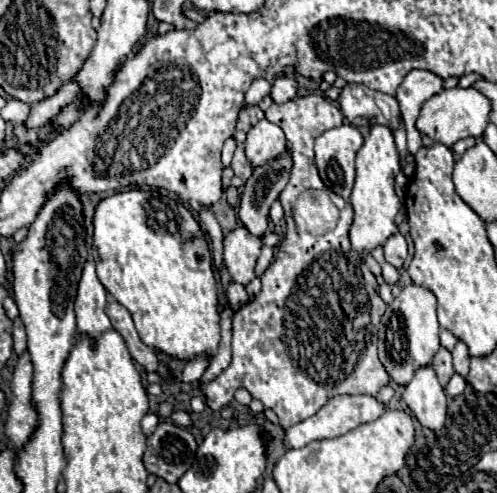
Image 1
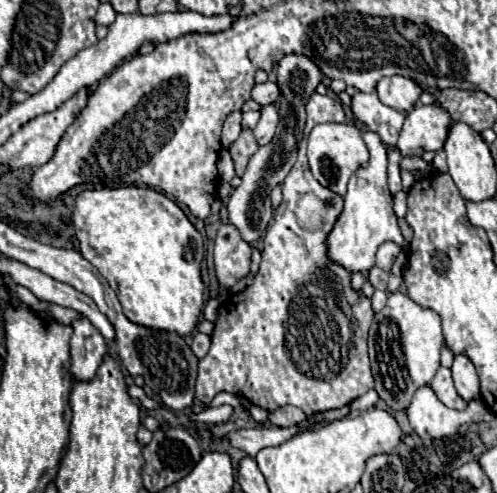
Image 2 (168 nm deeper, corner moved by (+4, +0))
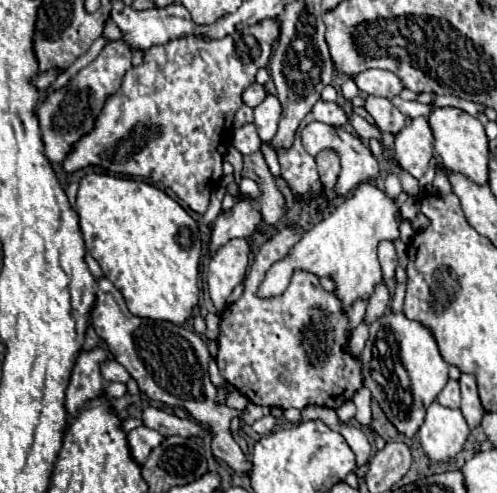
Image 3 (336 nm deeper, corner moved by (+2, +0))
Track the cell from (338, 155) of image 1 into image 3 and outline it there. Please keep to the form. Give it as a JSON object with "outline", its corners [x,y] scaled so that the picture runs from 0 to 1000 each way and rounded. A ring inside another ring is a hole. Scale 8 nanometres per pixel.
{"outline":[[[628,247],[620,252],[612,264],[608,264],[608,292],[616,300],[620,312],[636,316],[640,308],[648,304],[672,304],[684,320],[684,353],[680,353],[680,365],[676,365],[676,394],[680,398],[696,398],[708,381],[716,381],[724,369],[736,369],[736,365],[748,365],[757,361],[761,353],[761,329],[757,320],[748,316],[744,300],[720,280],[712,276],[708,268],[700,268],[696,260],[676,260],[676,256],[660,256],[660,252],[648,252],[648,247]]]}

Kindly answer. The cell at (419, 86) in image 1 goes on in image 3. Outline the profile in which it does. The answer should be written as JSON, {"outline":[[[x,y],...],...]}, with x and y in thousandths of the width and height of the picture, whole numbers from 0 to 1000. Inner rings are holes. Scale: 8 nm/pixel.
{"outline":[[[736,142],[716,158],[716,174],[736,191],[769,195],[781,203],[789,203],[813,183],[809,162],[781,142]]]}

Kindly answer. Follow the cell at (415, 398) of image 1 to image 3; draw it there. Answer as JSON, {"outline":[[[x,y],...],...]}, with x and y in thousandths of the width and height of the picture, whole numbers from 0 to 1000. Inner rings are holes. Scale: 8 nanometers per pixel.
{"outline":[[[881,815],[861,824],[857,848],[841,872],[853,917],[877,937],[913,929],[934,909],[942,884],[946,864],[926,828],[897,828]]]}

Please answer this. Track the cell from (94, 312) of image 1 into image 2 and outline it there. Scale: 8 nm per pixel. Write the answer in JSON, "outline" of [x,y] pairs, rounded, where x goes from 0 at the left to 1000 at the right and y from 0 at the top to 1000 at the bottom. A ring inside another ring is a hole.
{"outline":[[[173,645],[145,653],[145,661],[149,677],[141,690],[141,755],[149,775],[177,775],[193,763],[193,751],[205,738],[209,718],[217,714],[217,698],[209,682]]]}

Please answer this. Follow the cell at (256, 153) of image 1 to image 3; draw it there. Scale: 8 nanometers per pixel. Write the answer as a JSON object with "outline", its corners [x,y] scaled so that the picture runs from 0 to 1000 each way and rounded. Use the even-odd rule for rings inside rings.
{"outline":[[[539,191],[523,215],[511,219],[511,252],[519,260],[519,276],[527,288],[543,288],[555,272],[559,243],[563,243],[563,207],[555,195]]]}

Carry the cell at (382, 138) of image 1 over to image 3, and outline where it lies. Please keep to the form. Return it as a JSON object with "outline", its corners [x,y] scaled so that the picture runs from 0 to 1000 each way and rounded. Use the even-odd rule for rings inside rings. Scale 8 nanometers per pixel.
{"outline":[[[728,369],[716,385],[692,402],[684,418],[676,418],[648,450],[640,450],[628,467],[612,475],[612,483],[584,507],[584,515],[555,531],[527,580],[519,584],[523,604],[559,600],[575,588],[584,560],[592,548],[612,544],[640,564],[668,564],[676,572],[676,600],[692,613],[692,621],[708,621],[716,604],[740,604],[753,592],[753,580],[769,572],[769,552],[757,519],[757,503],[769,487],[805,483],[805,450],[801,430],[805,418],[823,398],[809,389],[801,402],[785,402],[773,385],[765,385],[748,369]]]}

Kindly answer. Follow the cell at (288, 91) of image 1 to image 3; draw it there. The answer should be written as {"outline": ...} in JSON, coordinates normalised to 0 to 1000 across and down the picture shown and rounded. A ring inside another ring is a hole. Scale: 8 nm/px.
{"outline":[[[507,170],[491,191],[487,191],[487,203],[491,203],[491,211],[499,211],[503,219],[511,219],[511,215],[519,215],[523,207],[527,207],[527,199],[535,199],[535,178],[527,174],[527,170]]]}

